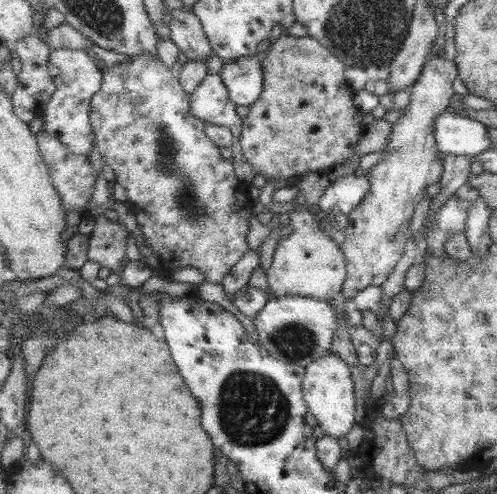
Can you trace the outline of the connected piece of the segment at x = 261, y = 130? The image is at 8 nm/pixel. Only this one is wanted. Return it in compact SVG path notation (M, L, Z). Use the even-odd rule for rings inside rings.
M286 33L269 47L262 62L266 68L264 91L259 100L250 105L239 139L241 152L252 166L252 172L268 178L293 178L305 172L327 174L335 166L345 164L357 152L355 144L365 132L364 112L354 101L357 90L346 77L347 65L318 39Z

